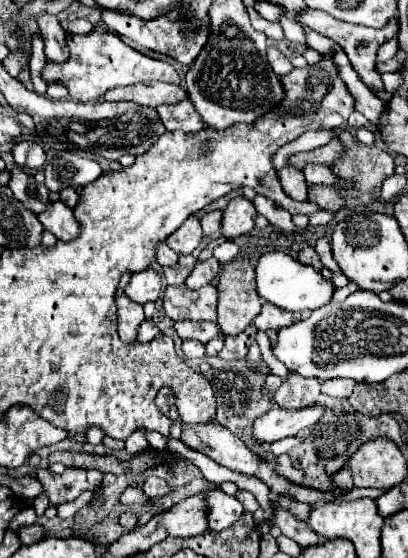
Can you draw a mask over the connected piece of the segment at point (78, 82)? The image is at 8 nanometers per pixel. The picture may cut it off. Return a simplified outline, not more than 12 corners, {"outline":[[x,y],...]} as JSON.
{"outline":[[94,27],[68,35],[70,59],[48,63],[46,83],[74,101],[100,101],[112,87],[166,81],[170,63]]}

